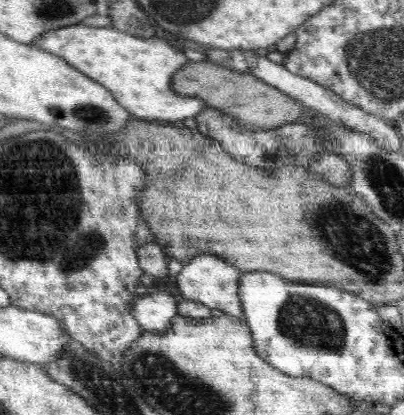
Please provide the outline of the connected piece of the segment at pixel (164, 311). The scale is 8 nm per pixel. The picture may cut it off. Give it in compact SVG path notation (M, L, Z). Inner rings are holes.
M151 290L142 296L132 296L128 309L135 315L143 331L164 331L172 318L178 316L178 302L166 291ZM132 303L132 306L129 304Z

